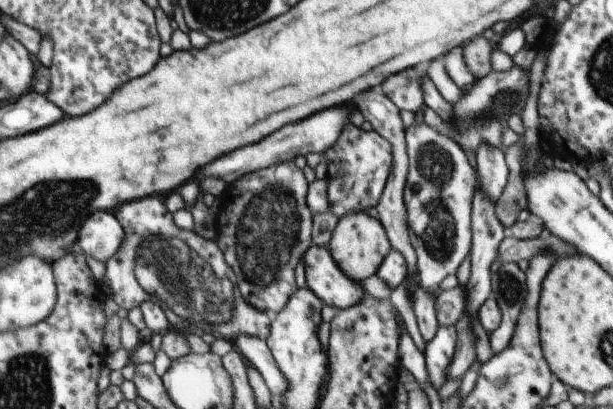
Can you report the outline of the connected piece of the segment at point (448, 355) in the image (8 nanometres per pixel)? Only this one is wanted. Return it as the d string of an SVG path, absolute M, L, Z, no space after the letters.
M438 325L434 339L426 345L425 365L430 384L435 390L439 390L447 382L446 371L454 357L457 337L455 325Z

